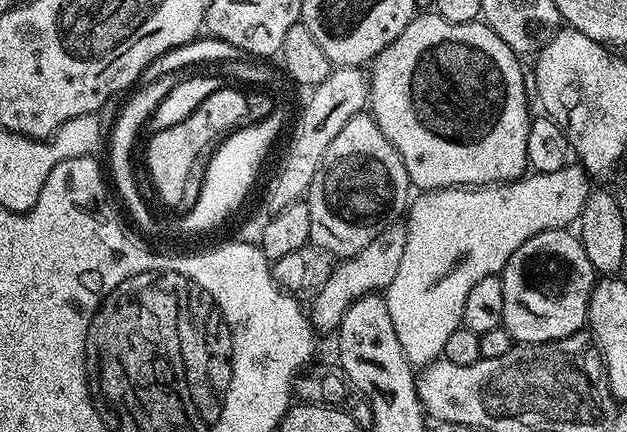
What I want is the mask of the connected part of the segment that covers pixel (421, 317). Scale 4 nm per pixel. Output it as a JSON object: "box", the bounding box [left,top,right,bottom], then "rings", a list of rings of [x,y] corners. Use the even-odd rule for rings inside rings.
{"box":[383,166,590,366],"rings":[[[565,166],[554,170],[553,172],[537,172],[535,174],[525,174],[519,180],[509,180],[503,184],[490,184],[487,186],[465,186],[463,188],[434,188],[424,190],[419,193],[420,197],[411,201],[410,207],[406,212],[406,244],[402,250],[402,266],[398,266],[398,274],[394,274],[394,282],[383,293],[383,298],[388,303],[390,310],[390,322],[394,322],[394,334],[398,334],[398,342],[402,342],[402,350],[406,354],[408,361],[414,366],[423,366],[431,364],[433,360],[441,359],[444,355],[446,338],[454,334],[454,330],[461,327],[462,324],[462,306],[466,304],[466,294],[470,294],[470,289],[481,278],[495,276],[503,273],[506,262],[534,234],[542,234],[548,228],[568,228],[575,225],[580,219],[580,211],[586,202],[590,191],[589,177],[586,175],[583,167]]]}

